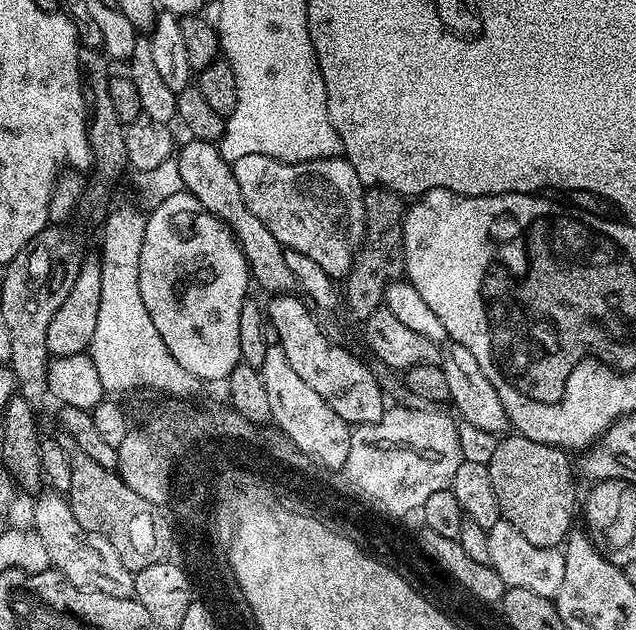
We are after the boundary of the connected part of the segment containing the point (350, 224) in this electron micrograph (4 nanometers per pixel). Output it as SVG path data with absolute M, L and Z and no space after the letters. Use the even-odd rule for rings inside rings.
M246 154L246 158L231 161L234 178L238 178L238 190L242 190L242 198L246 206L250 206L250 214L258 218L278 238L285 249L298 250L298 254L307 254L314 258L326 274L334 278L347 276L348 271L358 259L358 253L366 240L366 221L364 218L365 187L360 183L358 174L354 174L354 166L340 156L318 158L306 162L282 162L270 158L266 154Z

